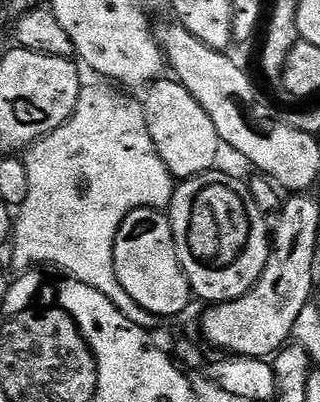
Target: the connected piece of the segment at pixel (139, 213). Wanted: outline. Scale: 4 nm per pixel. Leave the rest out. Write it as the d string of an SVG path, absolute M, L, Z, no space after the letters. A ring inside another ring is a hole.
M141 207L124 217L114 242L114 268L124 293L148 313L159 317L178 315L192 300L190 282L182 272L170 216L165 210Z

